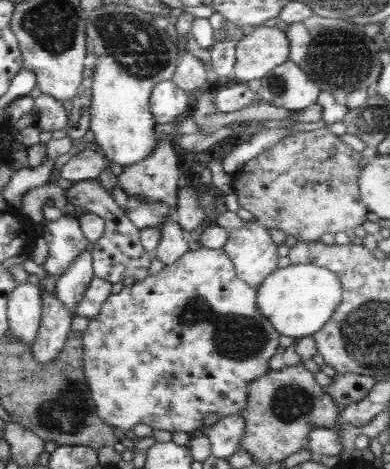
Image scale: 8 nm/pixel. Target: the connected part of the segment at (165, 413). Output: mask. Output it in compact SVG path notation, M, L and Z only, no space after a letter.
M200 246L196 250L187 251L177 262L166 267L155 275L150 275L135 285L125 285L118 294L111 297L103 306L103 312L97 318L91 319L89 328L84 330L84 370L90 384L93 398L96 404L95 410L101 420L105 420L111 427L126 432L131 431L137 424L147 424L153 429L168 430L169 432L186 432L201 430L204 418L207 414L219 414L233 416L239 414L245 408L246 390L254 378L262 377L267 373L267 360L275 354L279 333L271 326L270 321L258 310L258 292L255 287L242 282L237 272L233 272L233 266L229 255L223 249L211 249Z

